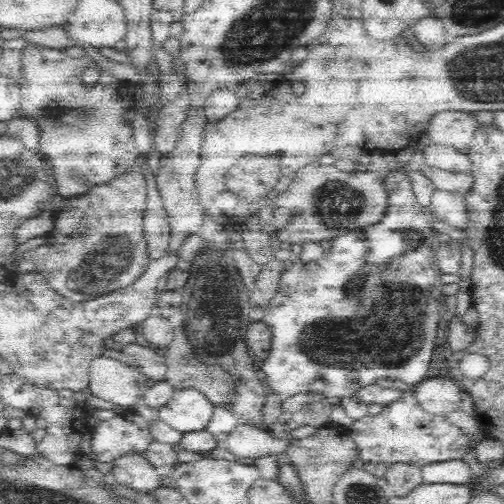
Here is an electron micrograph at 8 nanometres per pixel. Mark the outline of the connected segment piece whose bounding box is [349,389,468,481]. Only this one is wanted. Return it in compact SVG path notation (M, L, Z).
M411 389L399 391L397 397L384 405L378 414L367 414L362 419L353 421L349 431L363 468L379 481L384 480L386 469L395 462L421 467L433 462L458 460L468 452L465 438L450 421L450 417L447 414L426 412Z

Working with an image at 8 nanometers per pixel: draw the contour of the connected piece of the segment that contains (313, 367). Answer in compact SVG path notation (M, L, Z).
M409 143L391 153L394 155L394 166L387 166L380 177L388 197L382 218L364 230L349 231L334 239L330 253L324 254L320 260L294 264L282 274L278 293L263 308L261 320L269 326L272 340L261 372L264 374L264 382L278 395L282 395L282 400L308 393L342 399L361 388L377 384L378 380L400 380L413 387L425 378L434 350L438 312L442 306L442 302L433 294L433 288L439 284L441 275L436 267L435 250L432 250L435 248L434 238L422 240L416 248L404 252L398 258L392 258L392 262L386 266L374 268L374 264L388 262L388 258L384 254L371 253L371 250L376 250L372 248L372 238L383 240L388 246L388 232L410 232L412 236L418 232L430 232L431 221L426 220L426 207L418 202L408 176L413 170L410 163L416 153L414 145Z

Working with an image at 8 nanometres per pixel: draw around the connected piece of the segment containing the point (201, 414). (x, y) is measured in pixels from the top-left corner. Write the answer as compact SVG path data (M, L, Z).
M180 389L158 409L158 418L178 432L190 432L205 428L214 407L199 390Z

